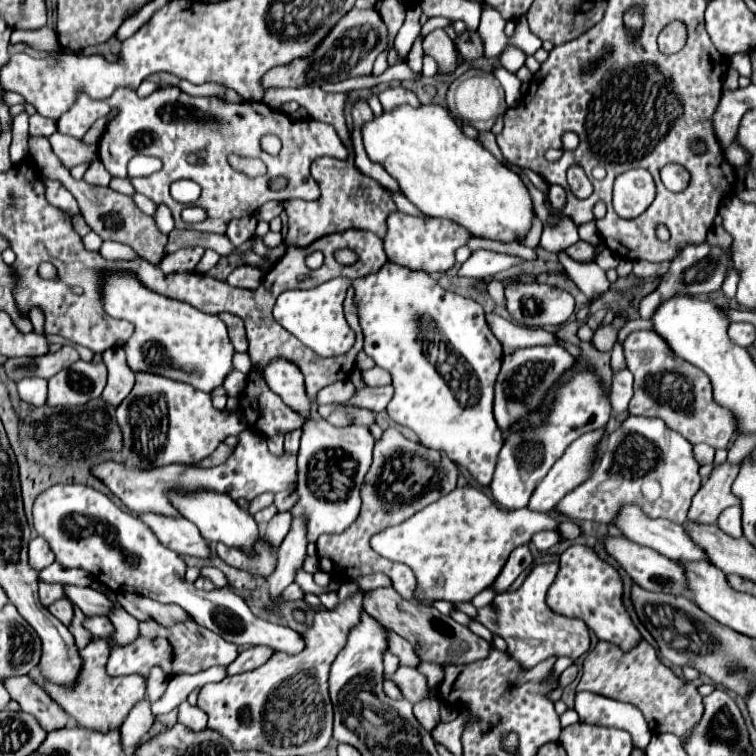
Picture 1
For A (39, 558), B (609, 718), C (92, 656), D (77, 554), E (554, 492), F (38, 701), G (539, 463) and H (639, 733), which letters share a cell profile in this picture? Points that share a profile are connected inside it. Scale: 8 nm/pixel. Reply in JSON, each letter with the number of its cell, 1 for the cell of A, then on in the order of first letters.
{"A":1,"B":2,"C":3,"D":4,"E":5,"F":6,"G":7,"H":2}

